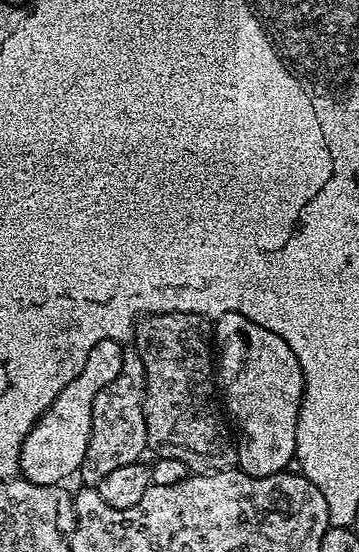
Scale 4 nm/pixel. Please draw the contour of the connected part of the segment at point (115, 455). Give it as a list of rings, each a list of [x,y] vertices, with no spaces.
[[[124,348],[121,375],[117,375],[117,379],[113,379],[109,387],[97,391],[97,399],[93,399],[91,438],[77,474],[78,480],[83,480],[84,486],[98,487],[105,475],[110,475],[117,467],[125,467],[140,460],[144,456],[142,453],[148,452],[143,410],[143,393],[146,389],[145,367],[141,363],[138,348]]]

